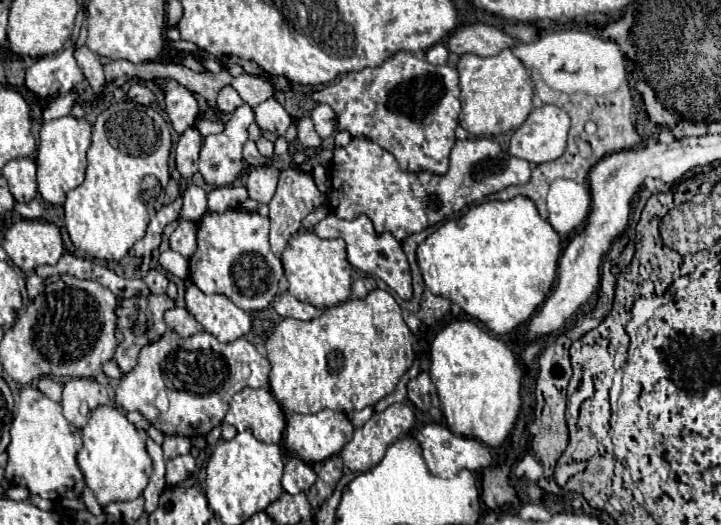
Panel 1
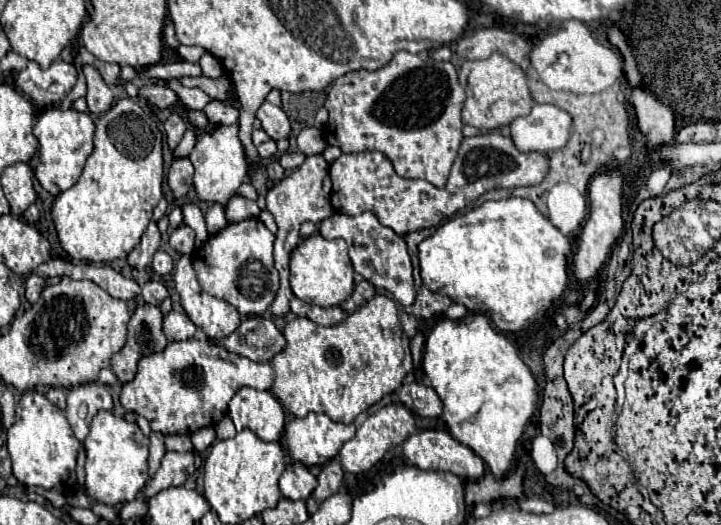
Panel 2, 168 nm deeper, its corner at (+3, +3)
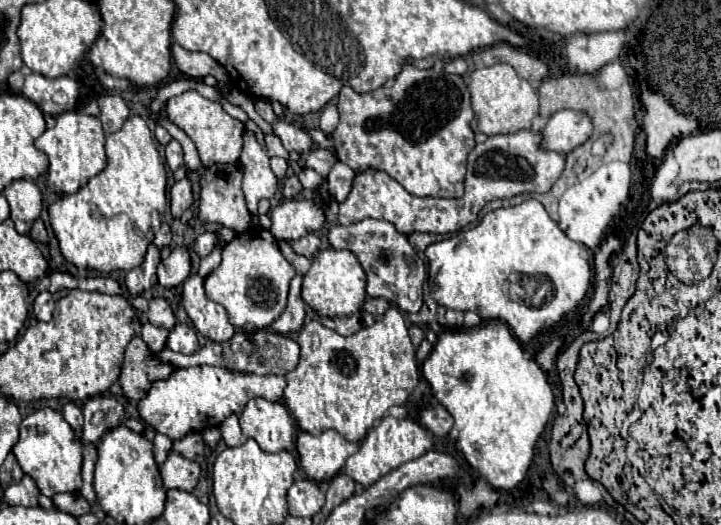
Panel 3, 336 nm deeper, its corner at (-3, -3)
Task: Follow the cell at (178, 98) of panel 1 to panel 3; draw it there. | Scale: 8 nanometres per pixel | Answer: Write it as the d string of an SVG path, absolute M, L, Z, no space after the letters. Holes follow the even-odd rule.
M171 140L165 148L165 158L167 158L167 164L171 170L177 170L177 166L183 164L183 150L181 150L181 144L177 140Z

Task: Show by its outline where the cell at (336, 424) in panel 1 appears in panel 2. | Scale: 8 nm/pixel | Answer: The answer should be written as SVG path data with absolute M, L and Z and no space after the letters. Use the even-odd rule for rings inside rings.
M307 414L305 418L295 418L287 424L285 444L289 448L289 454L303 466L323 466L339 454L341 446L347 440L351 440L353 434L355 434L355 424L339 424L325 414Z

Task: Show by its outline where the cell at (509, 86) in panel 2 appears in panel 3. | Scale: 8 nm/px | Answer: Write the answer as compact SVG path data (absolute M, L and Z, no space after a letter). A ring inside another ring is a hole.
M495 64L473 70L469 78L469 92L475 112L475 130L487 136L529 130L533 118L539 114L537 90L527 80L519 78L509 64Z

